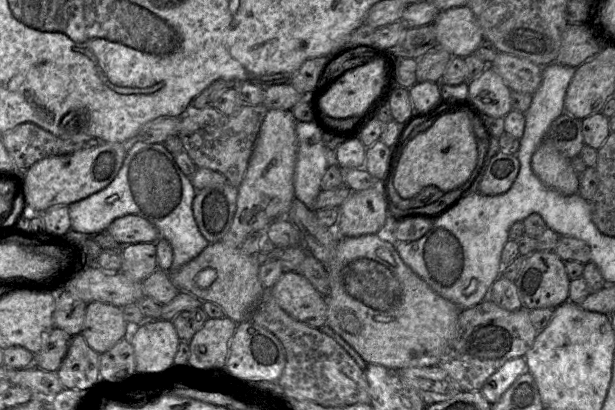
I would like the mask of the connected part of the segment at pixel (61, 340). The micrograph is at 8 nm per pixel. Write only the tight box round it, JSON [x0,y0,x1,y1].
[34,328,72,372]

